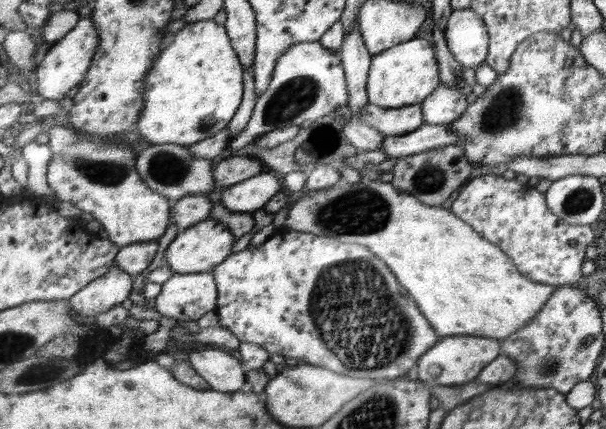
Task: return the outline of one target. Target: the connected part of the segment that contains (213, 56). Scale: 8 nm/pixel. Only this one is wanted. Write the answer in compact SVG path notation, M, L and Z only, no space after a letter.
M214 21L189 23L185 29L178 32L174 42L167 49L163 49L163 55L159 55L159 59L155 61L151 75L147 75L145 81L147 89L143 93L143 113L140 114L138 125L135 127L136 137L148 145L177 144L187 147L213 137L223 130L239 109L243 97L241 83L243 83L241 60L237 59L223 23Z

